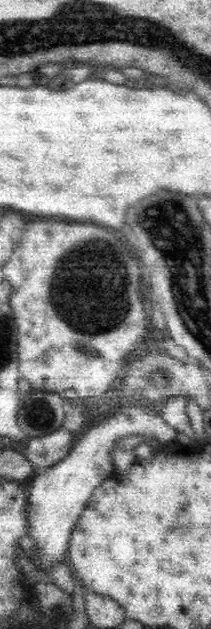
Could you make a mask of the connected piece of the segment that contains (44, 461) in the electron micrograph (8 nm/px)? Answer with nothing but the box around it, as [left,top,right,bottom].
[22,429,74,474]

